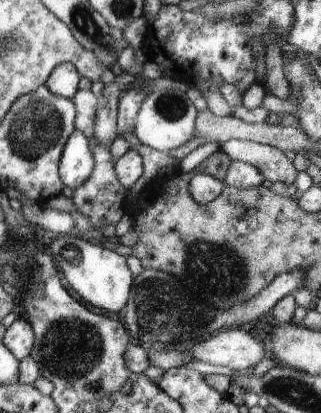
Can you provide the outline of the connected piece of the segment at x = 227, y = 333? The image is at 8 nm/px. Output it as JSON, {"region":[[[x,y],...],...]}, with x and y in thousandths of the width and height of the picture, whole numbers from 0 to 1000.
{"region":[[[751,794],[692,797],[679,809],[664,809],[636,826],[595,828],[592,835],[601,838],[598,845],[573,852],[592,855],[607,869],[667,884],[710,886],[754,901],[785,898],[807,877],[816,877],[816,867],[838,864],[826,835]]]}

